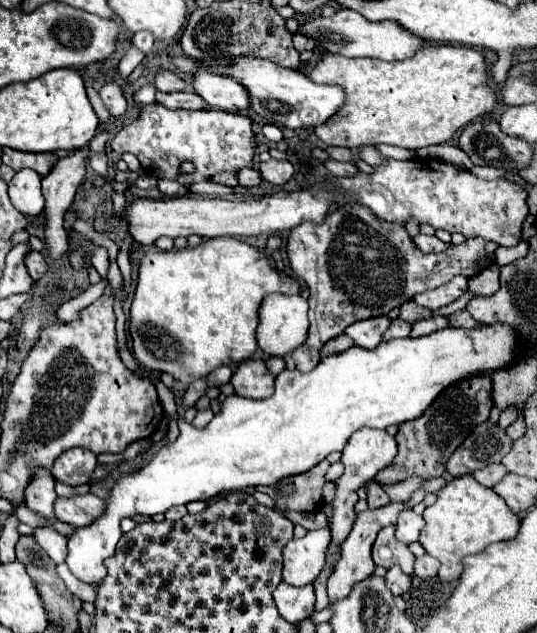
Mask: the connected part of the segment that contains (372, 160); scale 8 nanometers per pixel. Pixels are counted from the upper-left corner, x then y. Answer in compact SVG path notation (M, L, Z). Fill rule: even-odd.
M359 146L357 152L359 152L359 158L365 160L367 164L371 164L371 166L377 164L377 162L381 162L381 154L373 146Z

